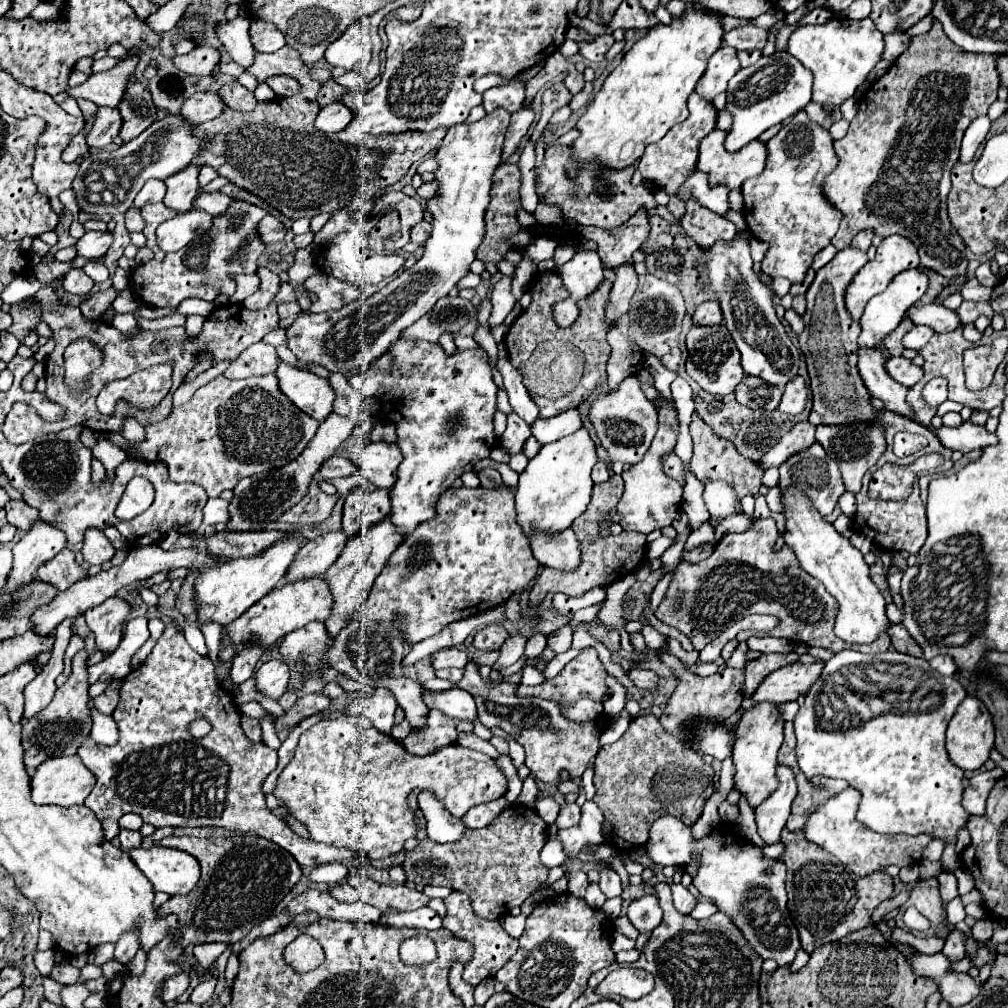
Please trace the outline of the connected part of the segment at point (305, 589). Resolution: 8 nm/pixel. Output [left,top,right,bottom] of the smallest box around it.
[226,576,332,648]

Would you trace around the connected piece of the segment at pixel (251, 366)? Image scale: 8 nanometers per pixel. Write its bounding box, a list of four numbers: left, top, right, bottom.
[224,342,280,378]

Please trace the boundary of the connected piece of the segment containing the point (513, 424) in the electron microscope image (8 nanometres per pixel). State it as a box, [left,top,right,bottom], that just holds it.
[502,412,530,454]

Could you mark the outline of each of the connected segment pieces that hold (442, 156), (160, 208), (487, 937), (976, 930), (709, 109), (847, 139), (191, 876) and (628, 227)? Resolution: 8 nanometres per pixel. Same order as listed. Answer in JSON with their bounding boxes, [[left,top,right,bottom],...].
[[286,108,508,372],[140,202,176,260],[444,892,518,986],[972,920,992,942],[638,94,716,222],[824,20,1000,278],[130,846,200,894],[578,208,650,268]]

